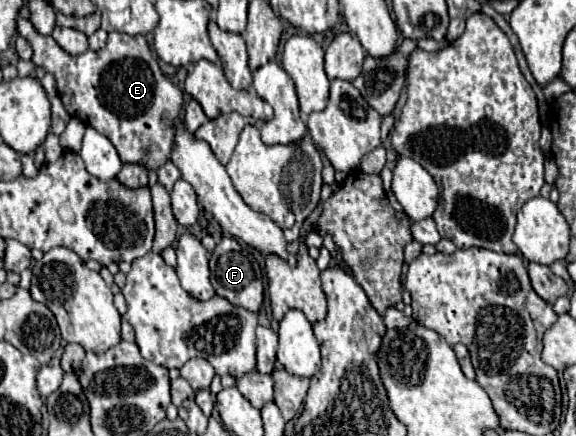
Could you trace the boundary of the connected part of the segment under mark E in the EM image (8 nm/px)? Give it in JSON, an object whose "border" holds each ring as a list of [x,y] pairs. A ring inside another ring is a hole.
{"border":[[[28,26],[28,42],[34,50],[32,62],[36,66],[42,66],[50,74],[54,74],[56,84],[58,84],[58,94],[62,98],[66,112],[70,116],[82,118],[88,126],[104,134],[118,150],[118,156],[124,164],[144,164],[144,168],[148,170],[158,170],[172,158],[174,134],[176,134],[174,124],[184,106],[184,98],[182,98],[182,90],[174,86],[170,80],[166,80],[166,76],[162,74],[158,66],[158,58],[150,52],[144,36],[128,36],[120,32],[110,32],[106,40],[106,48],[98,52],[86,50],[84,54],[78,54],[76,58],[66,54],[54,42],[52,36],[38,34],[34,26]]]}

